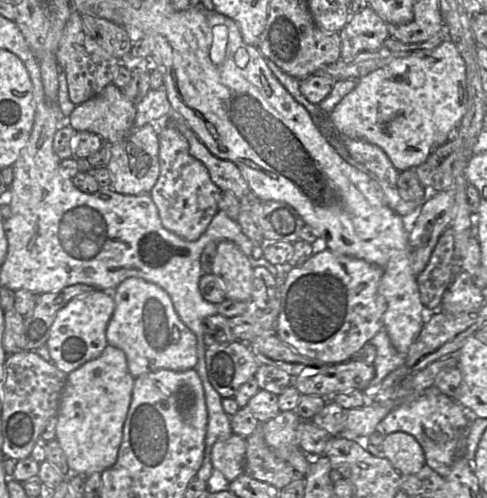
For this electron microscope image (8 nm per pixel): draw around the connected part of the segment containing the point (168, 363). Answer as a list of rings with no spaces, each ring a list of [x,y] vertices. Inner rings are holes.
[[[130,277],[116,289],[104,289],[115,301],[115,310],[106,330],[109,345],[121,349],[134,378],[160,369],[186,371],[197,364],[197,341],[180,320],[168,293],[155,283]]]

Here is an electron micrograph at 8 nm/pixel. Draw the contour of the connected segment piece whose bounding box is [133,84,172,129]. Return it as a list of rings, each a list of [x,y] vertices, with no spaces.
[[[164,84],[159,89],[149,90],[145,97],[135,105],[135,109],[134,129],[147,123],[151,123],[153,127],[158,126],[156,120],[170,116],[172,110]]]

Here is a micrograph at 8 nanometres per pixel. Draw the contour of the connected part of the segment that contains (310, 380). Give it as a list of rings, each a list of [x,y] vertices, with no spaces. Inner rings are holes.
[[[358,360],[324,366],[315,375],[292,378],[293,385],[301,395],[331,397],[339,392],[365,390],[375,377],[372,364]]]

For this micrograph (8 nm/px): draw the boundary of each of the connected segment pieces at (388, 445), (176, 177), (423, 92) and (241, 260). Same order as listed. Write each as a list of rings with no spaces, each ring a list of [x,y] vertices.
[[[406,432],[387,434],[381,443],[381,448],[384,457],[401,475],[416,474],[426,464],[422,446],[414,436]]]
[[[172,125],[158,126],[159,176],[149,196],[155,204],[164,228],[186,241],[195,241],[205,232],[218,211],[222,191],[212,182],[207,168],[189,153],[185,137]]]
[[[451,41],[442,42],[432,51],[416,51],[410,56],[396,58],[357,82],[357,86],[327,115],[328,122],[341,136],[380,147],[399,172],[423,164],[436,148],[449,140],[450,133],[458,128],[466,112],[466,65]]]
[[[229,240],[217,243],[211,274],[221,280],[226,298],[235,301],[250,301],[253,268],[235,243]]]

